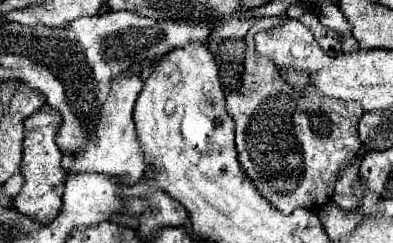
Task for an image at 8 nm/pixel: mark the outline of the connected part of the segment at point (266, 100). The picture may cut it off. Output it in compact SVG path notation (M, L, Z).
M285 16L267 17L257 20L248 31L245 41L247 50L242 74L243 90L227 92L227 112L235 120L235 144L239 152L239 162L249 178L255 182L257 190L281 212L291 214L295 208L321 208L331 200L335 190L335 178L339 168L357 152L359 136L357 124L363 116L363 108L357 102L341 102L337 98L321 96L313 82L309 80L305 88L291 86L279 76L277 66L269 59L260 56L256 50L254 34L261 30L269 30L283 24L288 18Z

